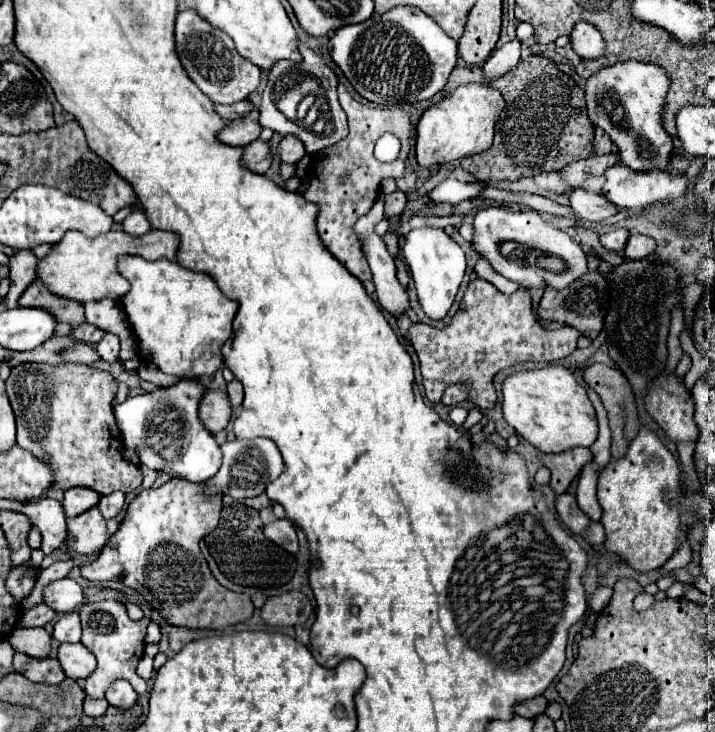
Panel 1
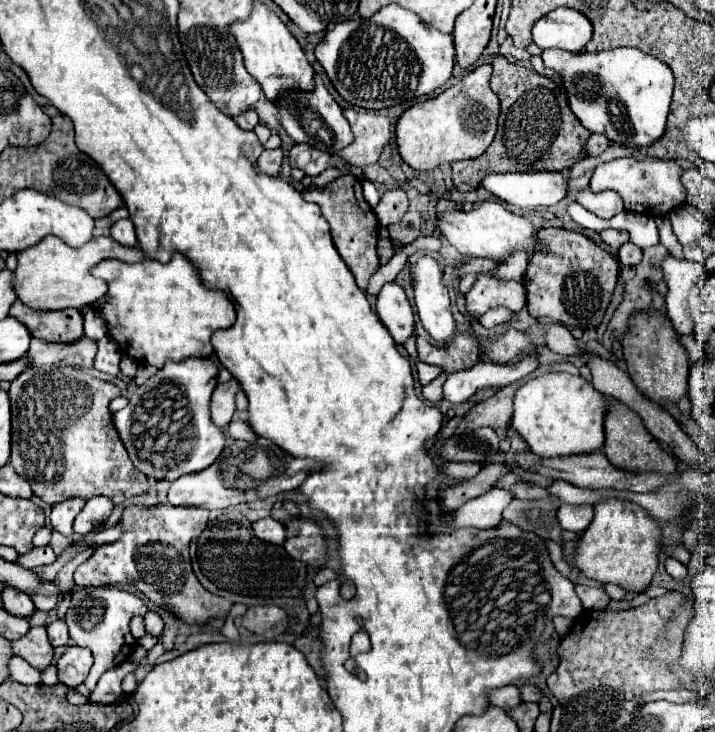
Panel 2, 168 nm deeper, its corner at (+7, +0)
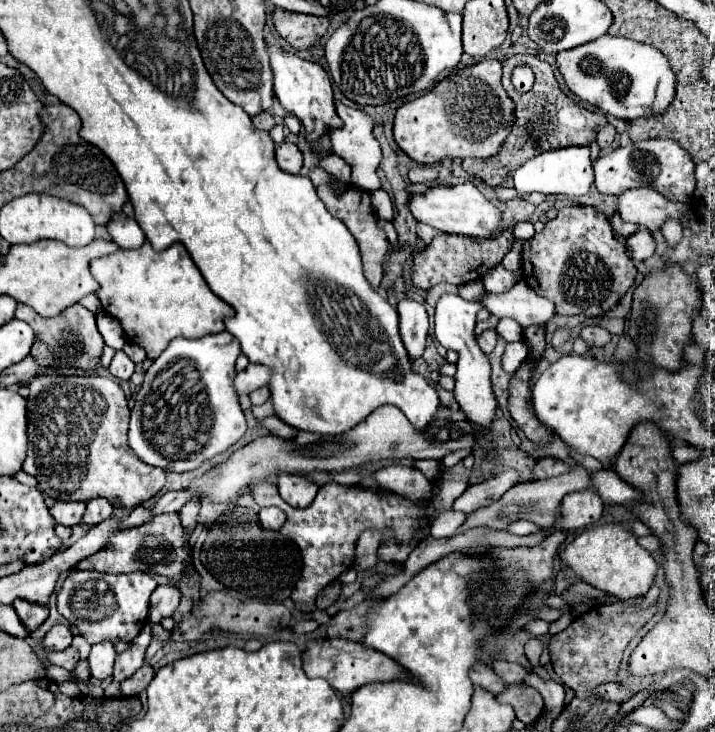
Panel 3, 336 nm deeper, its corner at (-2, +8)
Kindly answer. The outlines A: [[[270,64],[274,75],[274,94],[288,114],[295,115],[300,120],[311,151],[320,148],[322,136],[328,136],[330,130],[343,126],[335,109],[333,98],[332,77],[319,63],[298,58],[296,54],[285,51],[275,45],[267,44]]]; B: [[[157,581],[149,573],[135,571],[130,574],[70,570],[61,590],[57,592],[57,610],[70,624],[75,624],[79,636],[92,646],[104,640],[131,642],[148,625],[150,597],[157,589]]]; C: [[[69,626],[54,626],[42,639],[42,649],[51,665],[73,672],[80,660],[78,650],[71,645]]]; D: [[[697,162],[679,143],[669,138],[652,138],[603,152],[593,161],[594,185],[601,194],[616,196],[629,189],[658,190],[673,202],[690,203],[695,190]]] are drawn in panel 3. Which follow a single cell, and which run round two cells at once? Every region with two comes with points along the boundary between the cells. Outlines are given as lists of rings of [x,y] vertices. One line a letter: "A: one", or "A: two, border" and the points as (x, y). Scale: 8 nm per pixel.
A: one
B: one
C: two, border (70, 645), (65, 649), (44, 651)
D: one

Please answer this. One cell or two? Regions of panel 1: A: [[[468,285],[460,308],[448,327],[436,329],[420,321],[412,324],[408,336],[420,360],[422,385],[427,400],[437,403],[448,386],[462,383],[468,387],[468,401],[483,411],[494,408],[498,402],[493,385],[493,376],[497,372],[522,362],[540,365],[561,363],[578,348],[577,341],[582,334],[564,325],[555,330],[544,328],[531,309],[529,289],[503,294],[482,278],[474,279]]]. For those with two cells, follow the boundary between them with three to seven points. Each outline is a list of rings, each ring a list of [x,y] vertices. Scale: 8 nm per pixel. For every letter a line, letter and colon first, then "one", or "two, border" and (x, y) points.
A: one

